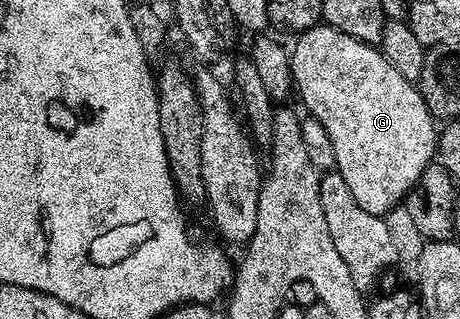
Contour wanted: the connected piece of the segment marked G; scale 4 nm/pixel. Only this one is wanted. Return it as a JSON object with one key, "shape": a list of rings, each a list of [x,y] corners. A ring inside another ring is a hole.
{"shape":[[[326,23],[306,29],[294,41],[295,50],[292,48],[289,53],[293,89],[297,97],[299,93],[310,116],[316,117],[321,127],[325,127],[333,143],[335,169],[345,179],[349,191],[353,191],[353,199],[357,199],[367,213],[378,217],[387,215],[418,185],[425,167],[432,164],[437,153],[436,118],[431,116],[418,88],[407,81],[376,46],[366,45]]]}

